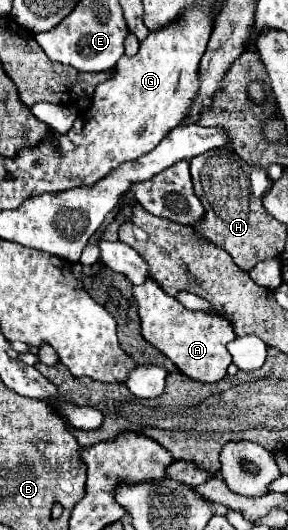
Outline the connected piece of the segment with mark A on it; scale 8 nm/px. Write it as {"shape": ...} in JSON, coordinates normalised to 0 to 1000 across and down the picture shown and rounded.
{"shape":[[[531,528],[497,540],[462,540],[462,555],[483,574],[497,638],[566,664],[642,709],[691,721],[760,721],[788,706],[802,672],[781,653],[816,638],[816,626],[781,600],[733,589],[649,585],[628,570],[573,555]]]}

